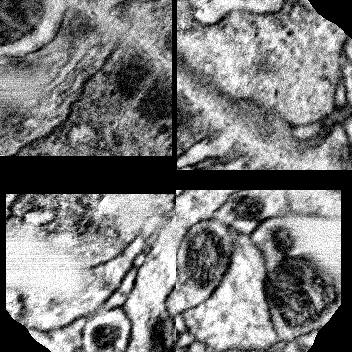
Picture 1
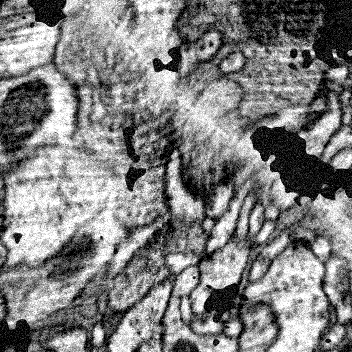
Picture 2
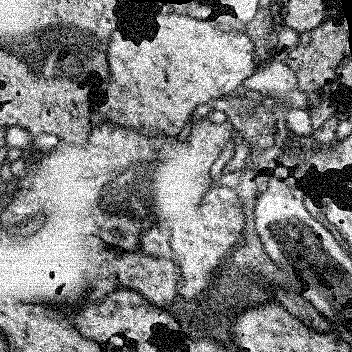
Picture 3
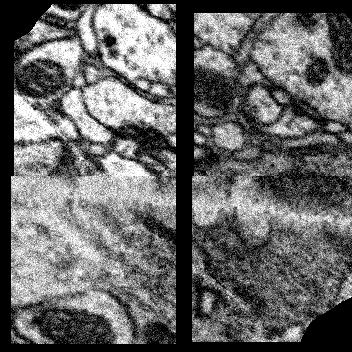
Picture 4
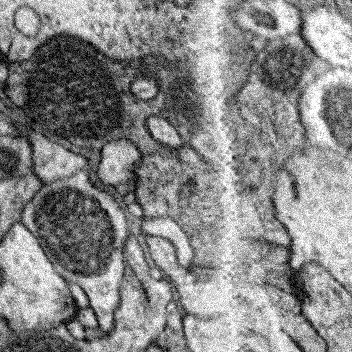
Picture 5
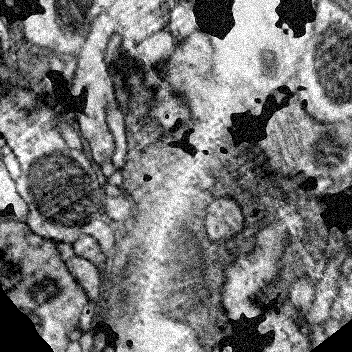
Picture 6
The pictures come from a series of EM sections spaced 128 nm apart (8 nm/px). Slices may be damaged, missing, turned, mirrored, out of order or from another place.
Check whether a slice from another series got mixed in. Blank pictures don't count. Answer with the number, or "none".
3

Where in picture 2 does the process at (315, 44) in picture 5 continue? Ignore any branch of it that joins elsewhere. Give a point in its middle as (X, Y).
(18, 47)

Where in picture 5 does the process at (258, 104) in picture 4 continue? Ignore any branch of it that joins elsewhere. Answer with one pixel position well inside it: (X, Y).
(50, 162)

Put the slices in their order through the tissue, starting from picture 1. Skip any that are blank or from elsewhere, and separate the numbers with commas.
1, 5, 6, 4, 2

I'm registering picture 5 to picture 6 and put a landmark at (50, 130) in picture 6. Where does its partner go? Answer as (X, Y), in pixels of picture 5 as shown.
(127, 289)

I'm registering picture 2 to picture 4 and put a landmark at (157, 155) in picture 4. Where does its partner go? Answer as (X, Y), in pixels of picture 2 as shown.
(214, 222)

